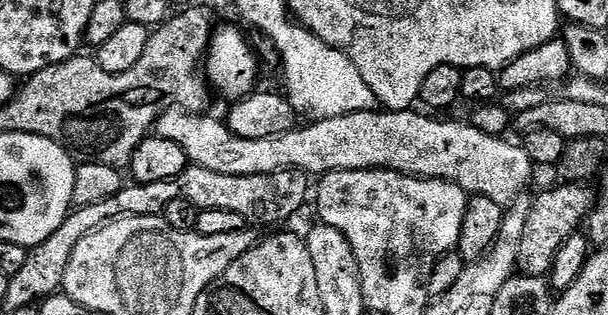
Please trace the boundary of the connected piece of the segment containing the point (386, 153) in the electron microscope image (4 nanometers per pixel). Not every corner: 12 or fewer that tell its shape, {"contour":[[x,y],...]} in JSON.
{"contour":[[168,110],[157,135],[237,176],[384,168],[499,202],[529,186],[521,143],[418,110],[240,138]]}

